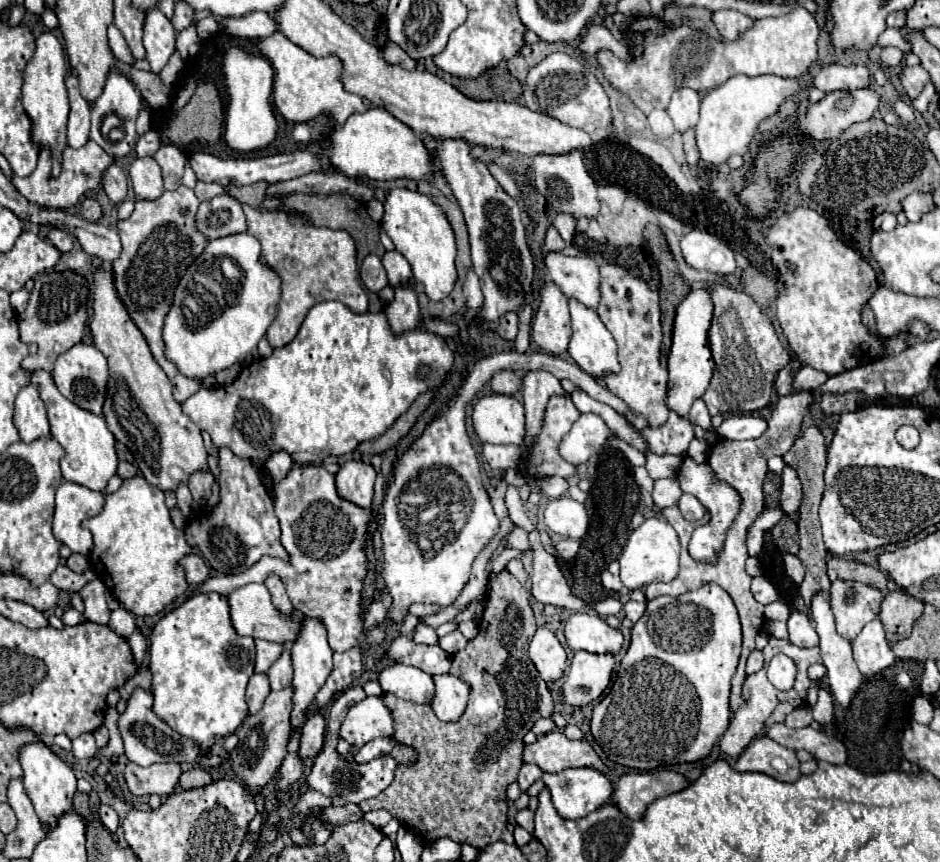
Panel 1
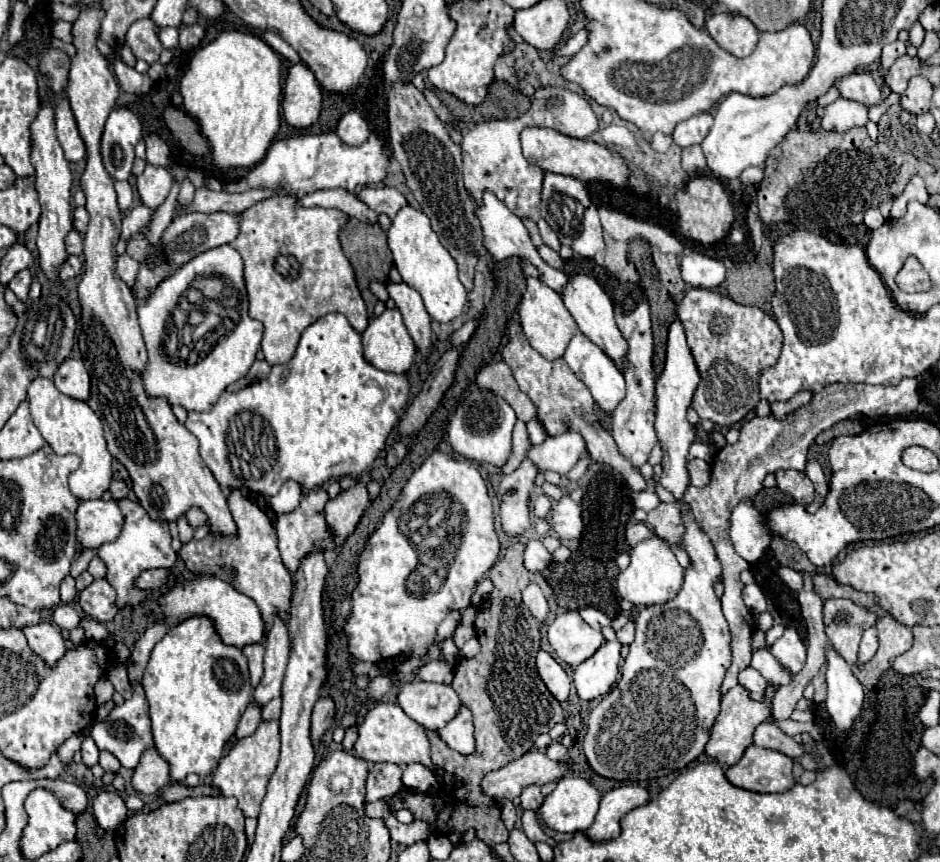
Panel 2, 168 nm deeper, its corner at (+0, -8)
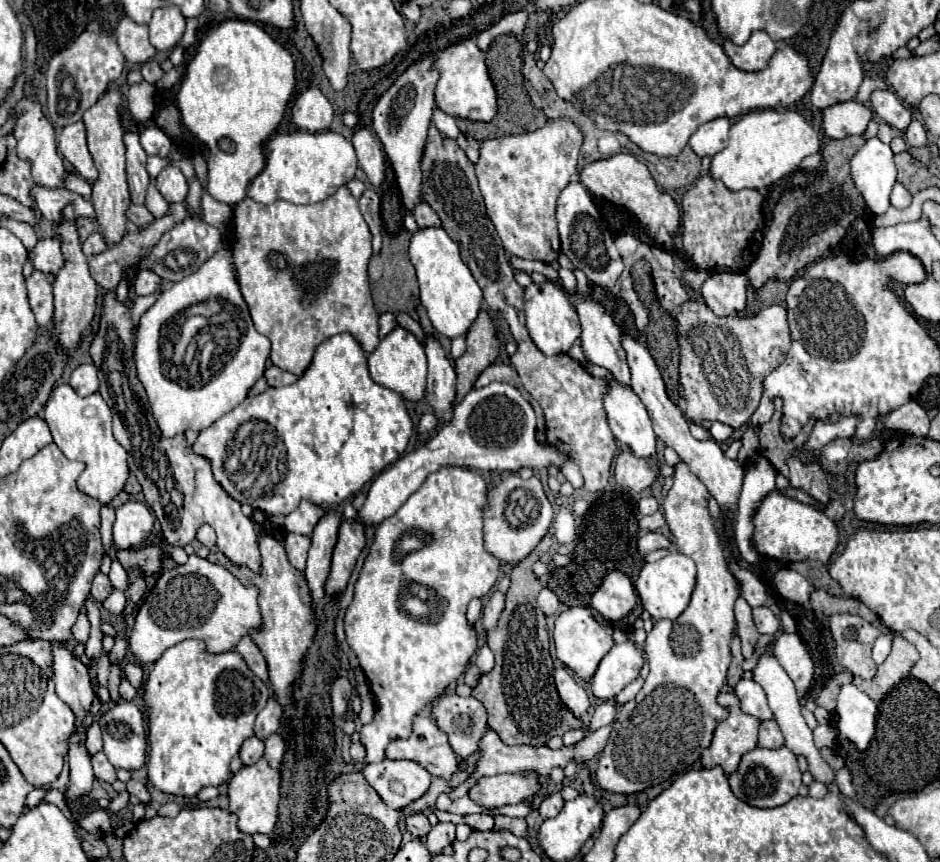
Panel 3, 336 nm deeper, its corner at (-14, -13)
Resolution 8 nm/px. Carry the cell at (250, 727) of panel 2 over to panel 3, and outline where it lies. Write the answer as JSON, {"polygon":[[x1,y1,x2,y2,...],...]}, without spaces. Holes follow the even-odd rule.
{"polygon":[[250,737,250,739,242,745,242,751,240,751,242,765,254,765,262,755,264,755,264,741,260,741,260,739,256,739,256,737]]}

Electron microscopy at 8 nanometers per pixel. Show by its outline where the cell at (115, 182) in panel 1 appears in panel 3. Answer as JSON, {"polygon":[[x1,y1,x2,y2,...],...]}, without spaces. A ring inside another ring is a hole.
{"polygon":[[130,205,128,211,126,211,126,217,130,223,134,223,138,229,140,227,148,227,152,221,154,221,154,215,146,209,146,207,140,207,140,205]]}

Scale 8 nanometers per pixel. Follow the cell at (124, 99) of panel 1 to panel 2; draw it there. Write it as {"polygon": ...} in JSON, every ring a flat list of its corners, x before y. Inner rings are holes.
{"polygon":[[114,108,106,120,100,140,104,168,114,180,128,180,134,162,134,146,140,138,140,118,128,108]]}

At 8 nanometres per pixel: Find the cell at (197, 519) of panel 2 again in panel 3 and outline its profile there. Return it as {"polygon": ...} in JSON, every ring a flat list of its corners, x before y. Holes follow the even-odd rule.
{"polygon":[[202,525,202,527,198,529,196,539,198,539,198,541,204,545,204,547,212,549,212,547,216,545,216,531,214,531,210,525]]}

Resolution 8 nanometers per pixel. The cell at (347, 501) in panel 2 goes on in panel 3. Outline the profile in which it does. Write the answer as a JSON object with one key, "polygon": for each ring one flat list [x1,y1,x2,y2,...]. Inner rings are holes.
{"polygon":[[354,521,354,523,342,523,340,531,338,531,338,543,334,547,334,555,332,555,332,565,330,565,330,573,324,585,326,595,332,597,340,597,348,585,348,579,354,571,356,559,362,553,366,545,366,537,364,537,364,525]]}

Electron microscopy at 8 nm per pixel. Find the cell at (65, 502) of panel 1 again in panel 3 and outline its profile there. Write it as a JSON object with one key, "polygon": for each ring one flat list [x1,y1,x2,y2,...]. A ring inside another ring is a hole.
{"polygon":[[128,501,116,509,114,543,120,549,142,545,154,529,154,513,138,501]]}

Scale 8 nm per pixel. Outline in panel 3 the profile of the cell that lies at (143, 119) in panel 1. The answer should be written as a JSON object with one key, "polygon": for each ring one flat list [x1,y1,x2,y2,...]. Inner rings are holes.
{"polygon":[[148,157,148,173,150,173,150,177,156,177,168,163,170,163,170,159,166,159,166,157]]}

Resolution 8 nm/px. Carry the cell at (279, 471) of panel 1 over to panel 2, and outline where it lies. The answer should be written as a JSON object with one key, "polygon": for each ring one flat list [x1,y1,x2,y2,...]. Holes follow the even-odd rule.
{"polygon":[[286,480,282,484,282,488,278,490,278,494,274,494,270,498,270,506,274,508,274,512,282,514,282,512,290,512,298,506,300,502,300,496,302,496,302,486,294,480]]}

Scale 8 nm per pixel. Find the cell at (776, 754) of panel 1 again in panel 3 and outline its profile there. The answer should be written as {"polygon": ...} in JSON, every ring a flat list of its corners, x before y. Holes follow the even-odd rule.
{"polygon":[[784,745,778,749,756,747,756,749,744,753,736,773,728,775,728,783,730,783,732,793,740,801,744,801,752,807,770,809,770,807,780,807,798,795,800,777,802,777,802,773,798,769,796,755,788,747,784,747]]}

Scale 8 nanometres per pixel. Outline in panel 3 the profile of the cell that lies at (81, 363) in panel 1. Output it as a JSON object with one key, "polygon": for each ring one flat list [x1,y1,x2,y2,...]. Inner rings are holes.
{"polygon":[[80,365,74,369,74,373,70,375,70,387,80,395,80,397,88,397,92,393,98,391,98,375,96,375,96,367,94,365]]}

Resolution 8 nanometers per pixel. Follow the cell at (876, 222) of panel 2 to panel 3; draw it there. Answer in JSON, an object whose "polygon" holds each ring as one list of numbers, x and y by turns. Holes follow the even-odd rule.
{"polygon":[[878,137,868,139,850,159,850,175,874,215,882,215,890,207,890,191,896,183,896,167,890,145]]}

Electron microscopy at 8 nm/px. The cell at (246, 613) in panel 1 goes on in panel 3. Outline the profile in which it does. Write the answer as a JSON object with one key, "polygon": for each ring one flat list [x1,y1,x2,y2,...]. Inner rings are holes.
{"polygon":[[190,555,188,563,160,573,154,589,148,593,134,619,134,627,128,637,128,647,136,663,148,665,158,661,168,647,174,647,176,643,186,639,204,641,208,653,226,653,240,641,240,637,248,635,250,629,260,629,260,627,262,627,262,617,258,609,258,589,244,587,228,569,212,565,210,561,200,559,198,555]]}

